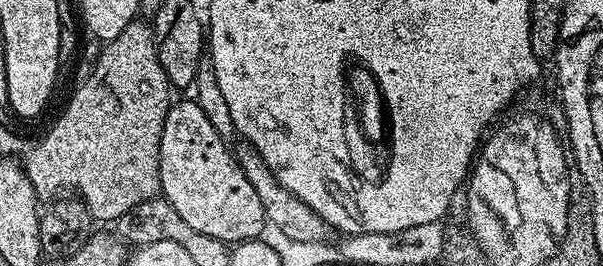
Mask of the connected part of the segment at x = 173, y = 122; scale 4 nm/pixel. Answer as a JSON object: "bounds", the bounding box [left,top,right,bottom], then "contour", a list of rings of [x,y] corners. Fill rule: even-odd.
{"bounds":[160,98,268,245],"contour":[[[193,98],[171,106],[160,137],[161,194],[192,229],[233,245],[259,238],[268,224],[252,181],[244,177],[235,152],[226,147],[227,140],[212,129],[204,109]]]}

